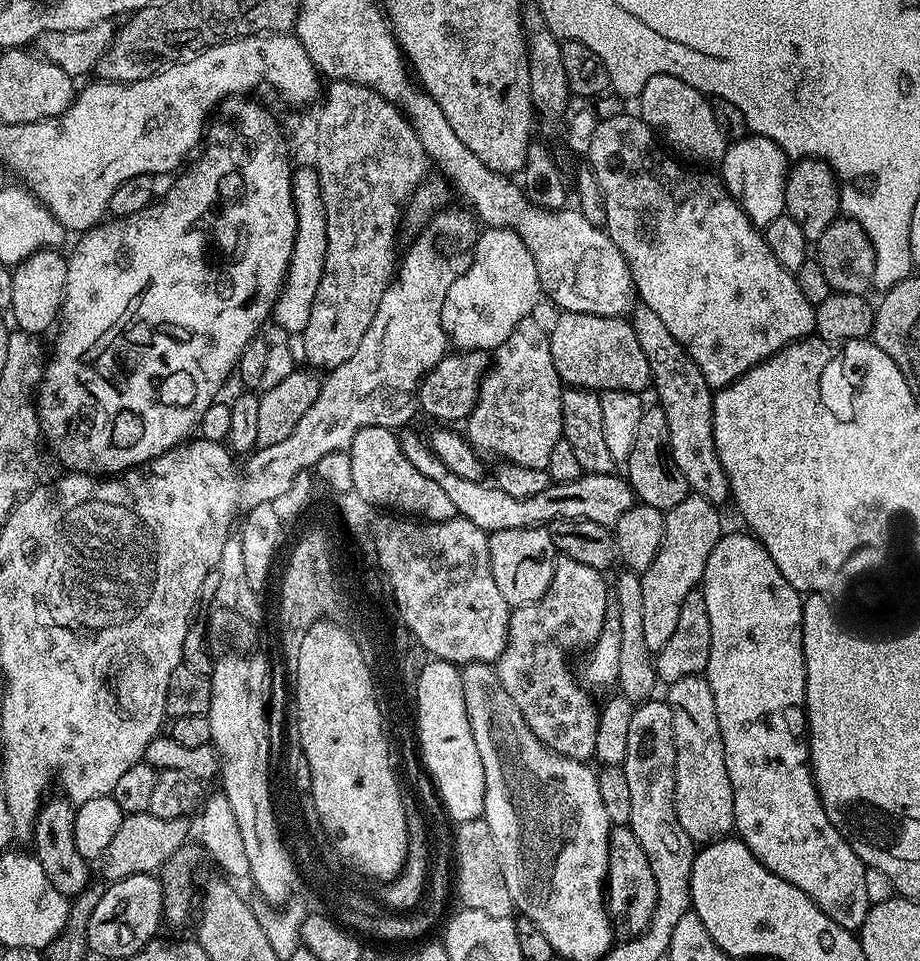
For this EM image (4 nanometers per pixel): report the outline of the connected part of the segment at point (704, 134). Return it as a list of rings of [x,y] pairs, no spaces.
[[[656,76],[647,82],[638,96],[638,102],[638,112],[642,119],[673,149],[680,148],[681,157],[693,156],[696,160],[723,161],[730,140],[724,125],[716,116],[713,101],[701,93],[699,88],[688,85],[682,78]]]

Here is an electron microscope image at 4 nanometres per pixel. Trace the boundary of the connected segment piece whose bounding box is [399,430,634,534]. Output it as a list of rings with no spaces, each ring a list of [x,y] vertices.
[[[404,430],[399,433],[400,445],[406,458],[410,458],[410,466],[414,470],[422,470],[430,482],[438,482],[454,502],[457,513],[463,519],[474,522],[489,534],[498,530],[518,530],[519,528],[539,528],[551,525],[553,520],[589,520],[599,524],[615,526],[622,514],[634,504],[634,493],[631,484],[623,475],[607,472],[594,474],[589,472],[578,477],[576,481],[553,482],[542,494],[534,494],[534,498],[514,498],[506,494],[506,490],[489,482],[471,480],[445,464],[427,439],[424,440],[416,432]]]

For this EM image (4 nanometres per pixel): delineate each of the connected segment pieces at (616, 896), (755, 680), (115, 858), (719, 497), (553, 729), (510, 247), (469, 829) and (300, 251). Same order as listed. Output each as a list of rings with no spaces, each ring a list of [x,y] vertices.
[[[613,827],[610,837],[610,865],[606,881],[606,898],[610,912],[617,921],[624,923],[629,937],[639,936],[647,931],[660,903],[658,874],[652,869],[652,862],[640,839],[632,833],[631,827]]]
[[[747,531],[744,532],[732,532],[729,536],[728,533],[721,535],[720,541],[714,546],[714,550],[706,562],[706,570],[702,581],[702,591],[706,598],[706,608],[710,614],[710,632],[712,634],[712,649],[710,650],[710,662],[708,663],[706,679],[710,690],[714,690],[714,702],[718,706],[718,722],[722,726],[722,734],[724,735],[727,766],[730,770],[732,785],[736,791],[735,831],[739,833],[752,853],[769,870],[794,886],[798,886],[831,920],[838,922],[843,928],[858,930],[868,917],[870,907],[868,881],[870,872],[859,851],[854,847],[853,841],[843,831],[840,833],[836,829],[837,821],[835,819],[832,821],[828,817],[830,812],[824,803],[819,788],[816,787],[813,765],[810,763],[808,713],[804,707],[807,696],[807,662],[804,660],[804,600],[801,593],[797,592],[796,587],[786,580],[782,570],[778,568],[774,558],[770,558],[770,554],[764,549],[763,544],[756,539],[755,535],[749,534]]]
[[[152,812],[127,813],[114,834],[110,846],[106,846],[102,857],[104,872],[109,881],[130,878],[134,874],[156,874],[164,867],[164,863],[184,847],[190,840],[190,824],[187,819],[158,818]]]
[[[645,306],[637,307],[630,323],[638,334],[638,342],[642,350],[646,350],[646,358],[650,362],[652,384],[654,389],[656,388],[657,398],[660,399],[657,400],[658,406],[668,419],[672,457],[678,470],[682,470],[689,489],[695,495],[706,497],[714,505],[723,505],[723,500],[729,499],[730,491],[726,470],[718,458],[714,440],[714,389],[708,385],[702,370],[674,338],[674,334],[666,330],[666,322],[662,322],[662,318],[658,318],[654,310]]]
[[[567,558],[557,559],[556,573],[546,595],[511,609],[508,619],[508,648],[500,655],[495,665],[504,689],[522,710],[532,733],[555,752],[560,752],[571,760],[585,762],[591,761],[596,755],[601,709],[588,697],[589,689],[581,683],[577,673],[576,676],[572,673],[572,668],[568,665],[568,655],[575,648],[587,649],[593,645],[603,631],[605,622],[610,618],[610,584],[600,576],[603,575],[599,568],[582,566],[582,562]]]
[[[510,228],[481,231],[472,265],[446,294],[442,322],[447,337],[460,350],[499,350],[518,322],[535,313],[540,296],[542,300],[538,266],[520,235]]]
[[[483,818],[465,820],[455,829],[454,892],[460,895],[460,904],[466,908],[482,910],[490,918],[509,918],[514,905],[510,886],[506,884],[504,857],[488,823]]]
[[[297,167],[292,173],[292,193],[296,203],[296,238],[294,240],[294,254],[290,260],[288,274],[284,279],[284,289],[280,291],[280,297],[272,307],[272,316],[282,327],[285,333],[303,333],[306,322],[310,322],[310,310],[314,310],[314,294],[318,294],[318,282],[322,282],[322,274],[326,266],[326,252],[328,250],[328,238],[326,232],[326,210],[324,209],[324,198],[320,189],[320,175],[315,167]]]

